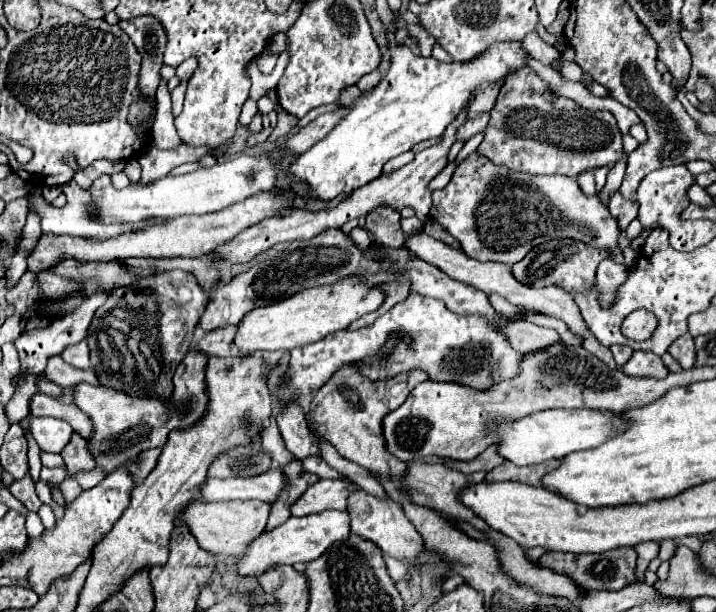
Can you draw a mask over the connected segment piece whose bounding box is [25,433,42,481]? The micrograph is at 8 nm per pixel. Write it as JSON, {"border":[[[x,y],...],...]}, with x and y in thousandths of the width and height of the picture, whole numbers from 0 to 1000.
{"border":[[[43,708],[35,709],[38,724],[39,724],[39,758],[41,770],[45,778],[46,786],[54,784],[54,771],[57,770],[59,758],[56,752],[56,732],[53,730],[50,721],[43,712]]]}

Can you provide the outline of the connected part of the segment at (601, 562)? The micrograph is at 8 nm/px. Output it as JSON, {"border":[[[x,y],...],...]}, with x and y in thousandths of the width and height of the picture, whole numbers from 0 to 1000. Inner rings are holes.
{"border":[[[866,894],[855,900],[844,900],[838,907],[804,907],[804,904],[763,904],[754,920],[760,920],[765,930],[791,936],[802,949],[818,959],[832,959],[832,962],[849,962],[849,966],[863,966],[880,953],[885,953],[885,926],[888,926],[888,900],[885,894]]]}

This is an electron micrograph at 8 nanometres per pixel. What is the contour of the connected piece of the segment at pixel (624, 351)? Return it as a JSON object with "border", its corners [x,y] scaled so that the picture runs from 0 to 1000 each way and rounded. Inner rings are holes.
{"border":[[[860,564],[860,567],[852,567],[852,574],[858,577],[860,596],[872,596],[883,583],[883,577],[885,577],[877,564]]]}

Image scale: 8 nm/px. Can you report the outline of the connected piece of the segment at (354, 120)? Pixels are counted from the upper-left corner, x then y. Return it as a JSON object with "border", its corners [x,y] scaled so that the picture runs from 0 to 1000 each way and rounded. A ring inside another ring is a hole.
{"border":[[[542,38],[542,70],[545,70],[545,113],[539,126],[508,155],[497,175],[469,201],[469,208],[436,243],[422,250],[408,270],[391,286],[383,299],[383,315],[405,315],[408,332],[399,338],[402,345],[413,338],[427,338],[430,325],[464,328],[478,315],[489,315],[534,283],[534,270],[573,247],[581,234],[595,230],[601,224],[615,224],[620,208],[631,201],[631,194],[642,185],[648,172],[656,168],[659,152],[673,145],[673,136],[690,136],[704,129],[709,116],[726,113],[735,106],[735,83],[726,70],[693,70],[682,90],[670,90],[670,96],[659,103],[617,103],[609,96],[581,93],[573,77],[559,74],[553,67],[553,41]],[[411,299],[427,299],[427,319],[419,319],[411,309]]]}

